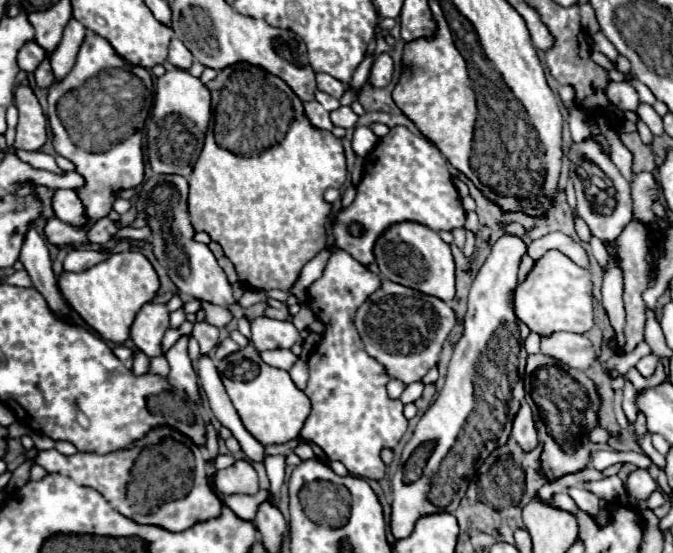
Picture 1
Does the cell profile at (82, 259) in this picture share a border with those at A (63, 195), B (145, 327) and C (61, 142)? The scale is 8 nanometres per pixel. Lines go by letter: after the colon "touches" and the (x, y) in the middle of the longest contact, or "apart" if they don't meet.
A: apart
B: apart
C: touches (80, 246)

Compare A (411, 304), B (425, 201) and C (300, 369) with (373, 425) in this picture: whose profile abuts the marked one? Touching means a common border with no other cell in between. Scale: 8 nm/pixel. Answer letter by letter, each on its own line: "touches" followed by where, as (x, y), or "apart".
A: touches (360, 335)
B: touches (352, 256)
C: touches (308, 374)

